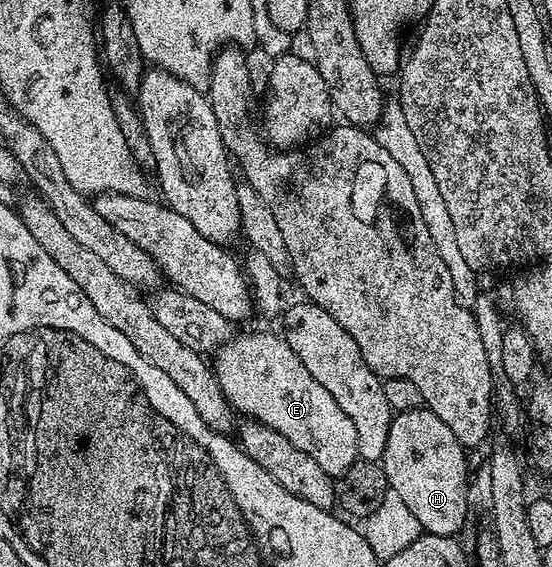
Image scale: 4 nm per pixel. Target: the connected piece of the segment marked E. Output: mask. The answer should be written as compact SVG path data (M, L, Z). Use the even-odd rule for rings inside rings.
M241 333L216 350L211 368L229 404L238 414L262 421L279 431L287 443L307 451L323 471L334 479L342 477L358 461L355 427L331 394L303 367L284 336L273 333Z

